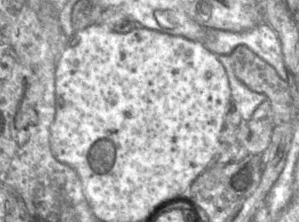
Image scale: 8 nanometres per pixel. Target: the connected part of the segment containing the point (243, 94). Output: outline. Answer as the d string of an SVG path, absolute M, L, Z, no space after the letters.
M217 55L225 67L231 89L232 103L239 110L244 121L252 118L256 108L266 99L264 94L254 92L242 83L235 75L230 55Z

